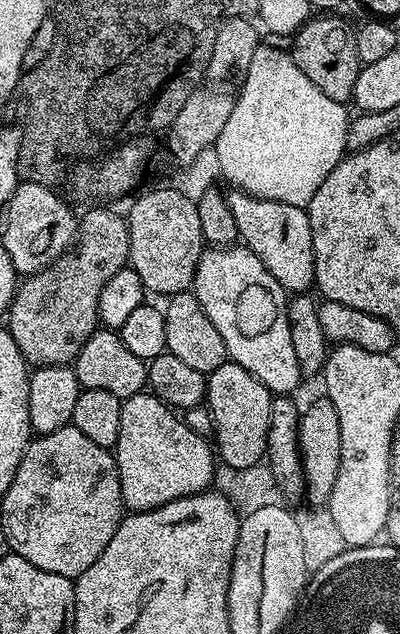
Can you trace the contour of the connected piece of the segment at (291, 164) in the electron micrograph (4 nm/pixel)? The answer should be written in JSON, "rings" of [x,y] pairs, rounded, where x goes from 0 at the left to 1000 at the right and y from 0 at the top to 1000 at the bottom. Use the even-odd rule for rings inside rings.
{"rings":[[[660,73],[653,82],[640,84],[633,95],[630,115],[620,123],[618,144],[610,144],[608,156],[600,156],[600,167],[590,170],[588,181],[578,181],[555,211],[545,211],[545,224],[535,235],[535,246],[550,257],[550,271],[565,282],[580,289],[583,298],[620,303],[630,309],[643,309],[648,315],[683,315],[685,319],[715,319],[725,325],[745,325],[760,328],[785,312],[785,306],[795,306],[795,293],[805,293],[805,287],[815,287],[815,274],[825,274],[825,268],[835,268],[835,262],[845,262],[845,256],[858,252],[870,232],[870,191],[875,177],[868,177],[863,166],[853,159],[835,155],[815,155],[815,148],[805,148],[805,142],[795,142],[795,136],[785,136],[785,129],[775,129],[775,123],[765,123],[765,117],[755,117],[755,110],[745,110],[740,99],[730,96],[728,80],[700,76],[678,76]]]}

